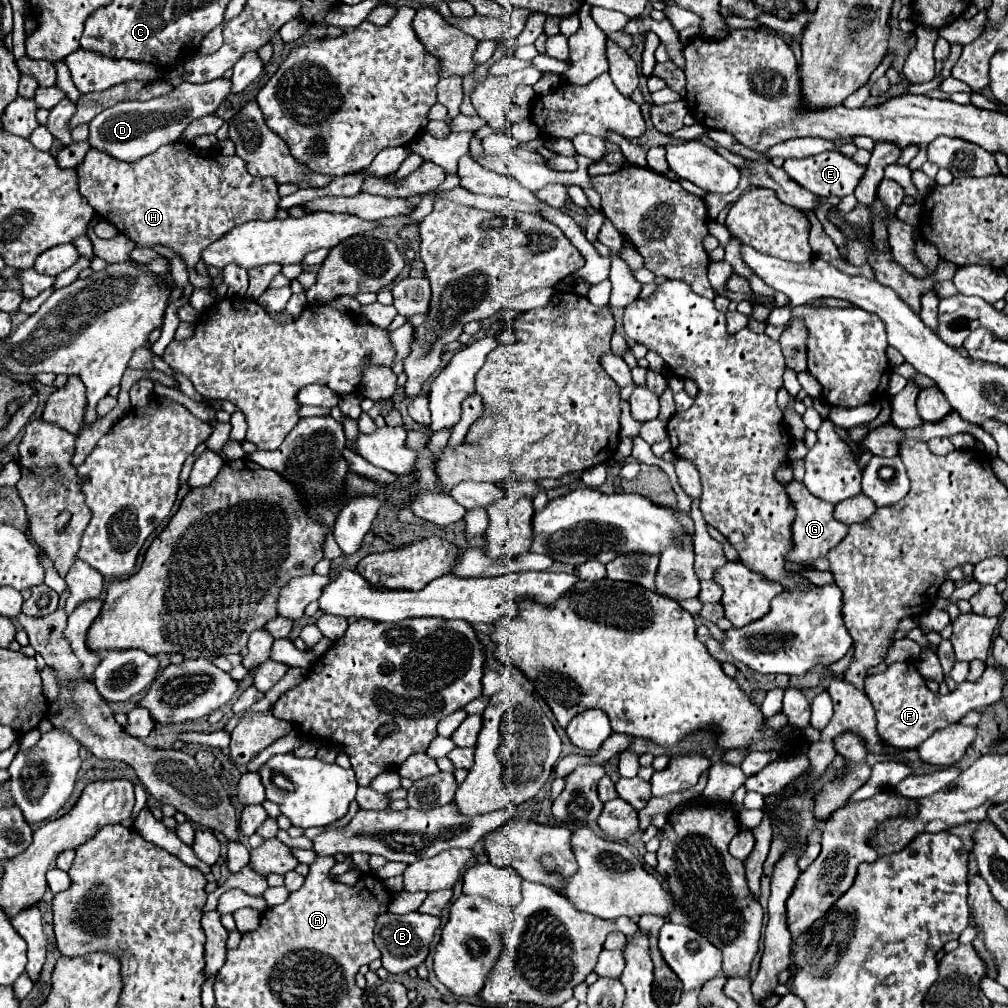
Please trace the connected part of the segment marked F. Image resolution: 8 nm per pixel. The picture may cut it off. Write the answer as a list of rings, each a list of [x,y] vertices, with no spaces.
[[[904,661],[904,663],[892,663],[882,675],[870,675],[866,679],[866,695],[876,711],[874,715],[876,731],[880,733],[880,739],[884,739],[888,747],[906,751],[906,749],[916,749],[934,731],[956,723],[968,711],[986,709],[988,705],[1000,701],[1004,683],[1006,683],[1004,669],[996,665],[996,667],[986,667],[986,671],[978,681],[964,681],[952,693],[940,695],[932,693],[926,687],[924,677],[916,671],[916,667],[910,661]]]

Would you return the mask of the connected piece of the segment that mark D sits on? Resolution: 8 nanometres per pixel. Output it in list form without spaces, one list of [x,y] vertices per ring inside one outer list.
[[[216,79],[204,85],[192,85],[182,83],[172,93],[154,97],[150,101],[124,101],[116,103],[114,107],[106,109],[104,113],[96,115],[96,119],[90,121],[90,137],[88,143],[94,149],[100,149],[108,155],[112,155],[118,161],[132,163],[136,159],[142,159],[162,145],[168,145],[172,141],[178,141],[182,131],[198,117],[212,115],[220,103],[226,99],[230,89],[230,79]]]

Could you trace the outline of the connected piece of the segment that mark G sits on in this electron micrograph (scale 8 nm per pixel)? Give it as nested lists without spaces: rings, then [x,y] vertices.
[[[790,481],[786,485],[786,489],[788,489],[788,497],[790,497],[790,501],[796,509],[796,517],[792,521],[792,545],[794,545],[794,549],[788,555],[788,559],[794,561],[794,563],[802,563],[802,561],[826,557],[828,551],[844,539],[844,535],[848,533],[848,527],[832,517],[834,505],[828,503],[828,501],[822,501],[820,497],[814,497],[804,487],[802,481]]]

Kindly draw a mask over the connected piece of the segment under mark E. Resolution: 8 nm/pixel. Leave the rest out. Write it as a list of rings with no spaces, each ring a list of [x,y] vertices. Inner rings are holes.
[[[826,151],[826,153],[818,153],[812,157],[804,157],[804,159],[786,159],[782,169],[804,189],[820,195],[820,197],[846,197],[850,193],[854,193],[856,185],[860,183],[866,167],[856,165],[852,159],[844,157],[838,151]]]

